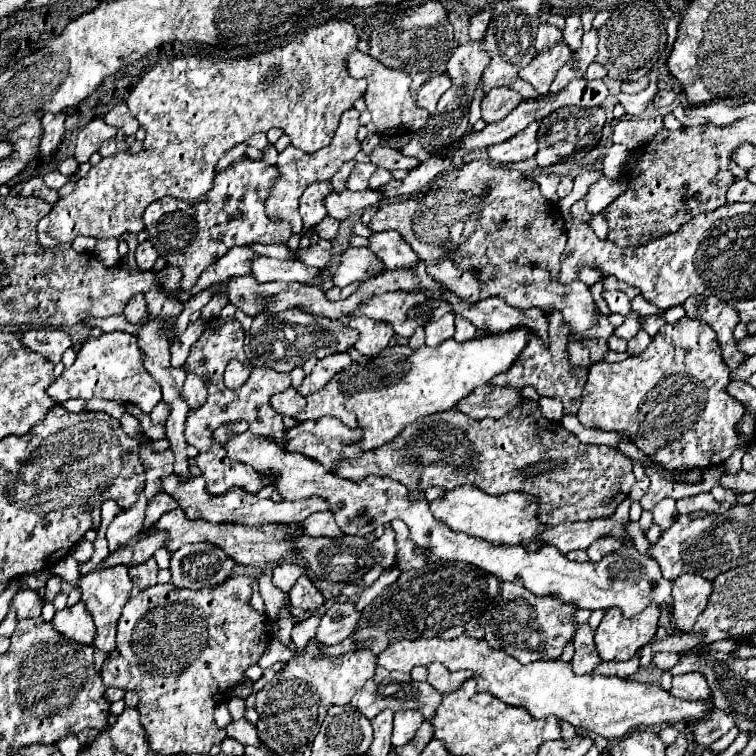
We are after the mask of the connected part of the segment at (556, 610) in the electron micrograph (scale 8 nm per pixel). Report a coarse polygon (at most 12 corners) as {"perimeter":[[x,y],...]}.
{"perimeter":[[499,580],[479,624],[489,646],[557,660],[577,606]]}

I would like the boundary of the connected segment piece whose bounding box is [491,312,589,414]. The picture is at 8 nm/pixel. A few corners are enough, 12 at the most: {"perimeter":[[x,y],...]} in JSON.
{"perimeter":[[545,312],[549,344],[529,334],[525,352],[493,386],[533,386],[577,414],[589,368],[569,364],[569,324]]}

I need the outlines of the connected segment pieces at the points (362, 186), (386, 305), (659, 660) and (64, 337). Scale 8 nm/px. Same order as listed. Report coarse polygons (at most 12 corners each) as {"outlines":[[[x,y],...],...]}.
{"outlines":[[[357,164],[347,178],[347,190],[367,190],[377,166]],[[409,292],[363,300],[349,316],[367,316],[413,336],[431,302]],[[655,654],[653,664],[669,670],[679,662],[679,654]],[[65,330],[23,332],[23,344],[53,364],[73,346]]]}

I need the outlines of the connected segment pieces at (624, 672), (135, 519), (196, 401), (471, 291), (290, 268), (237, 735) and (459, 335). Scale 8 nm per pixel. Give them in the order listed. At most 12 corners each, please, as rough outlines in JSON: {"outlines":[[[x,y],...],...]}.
{"outlines":[[[639,654],[627,662],[601,662],[595,676],[629,678],[639,670]],[[141,493],[109,524],[111,552],[143,531],[149,500]],[[189,374],[181,396],[191,410],[207,400],[207,386],[197,374]],[[451,260],[427,266],[427,274],[465,302],[479,300],[479,280]],[[253,256],[251,274],[259,282],[309,284],[317,268],[297,260]],[[245,718],[225,726],[229,738],[265,750],[255,726]],[[455,316],[457,342],[471,340],[477,328],[463,316]]]}

